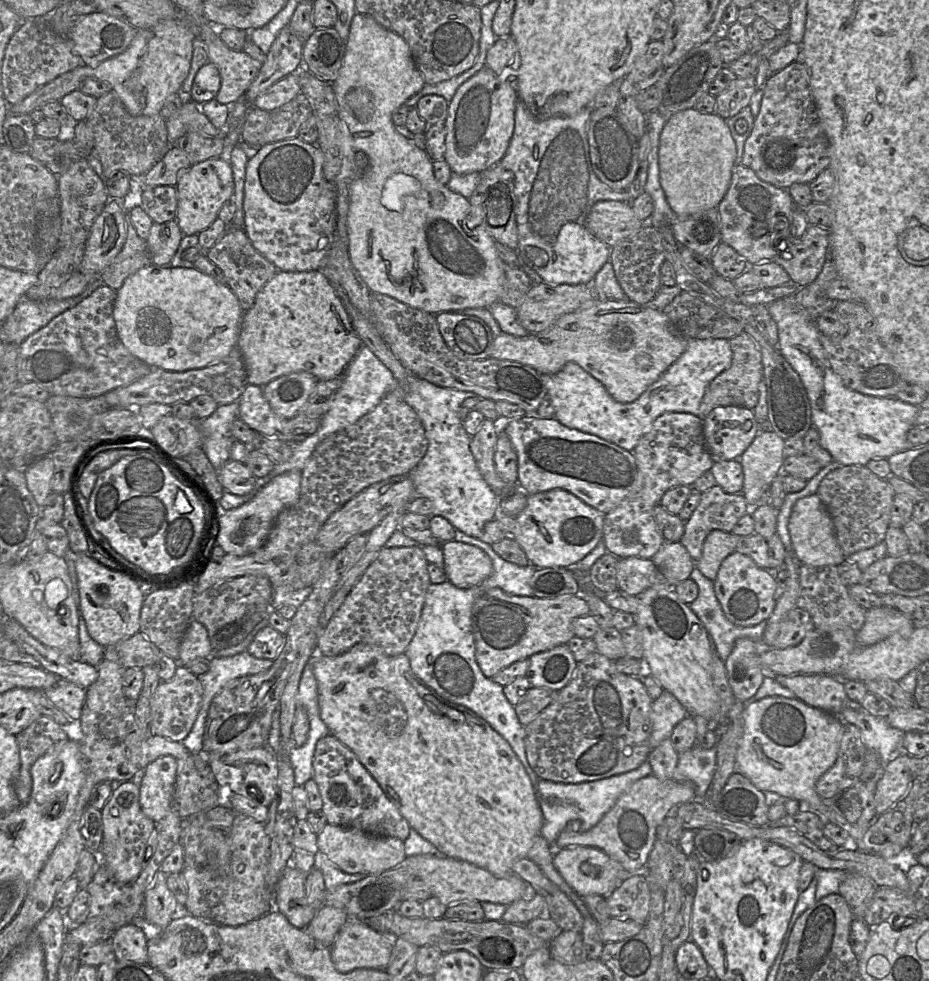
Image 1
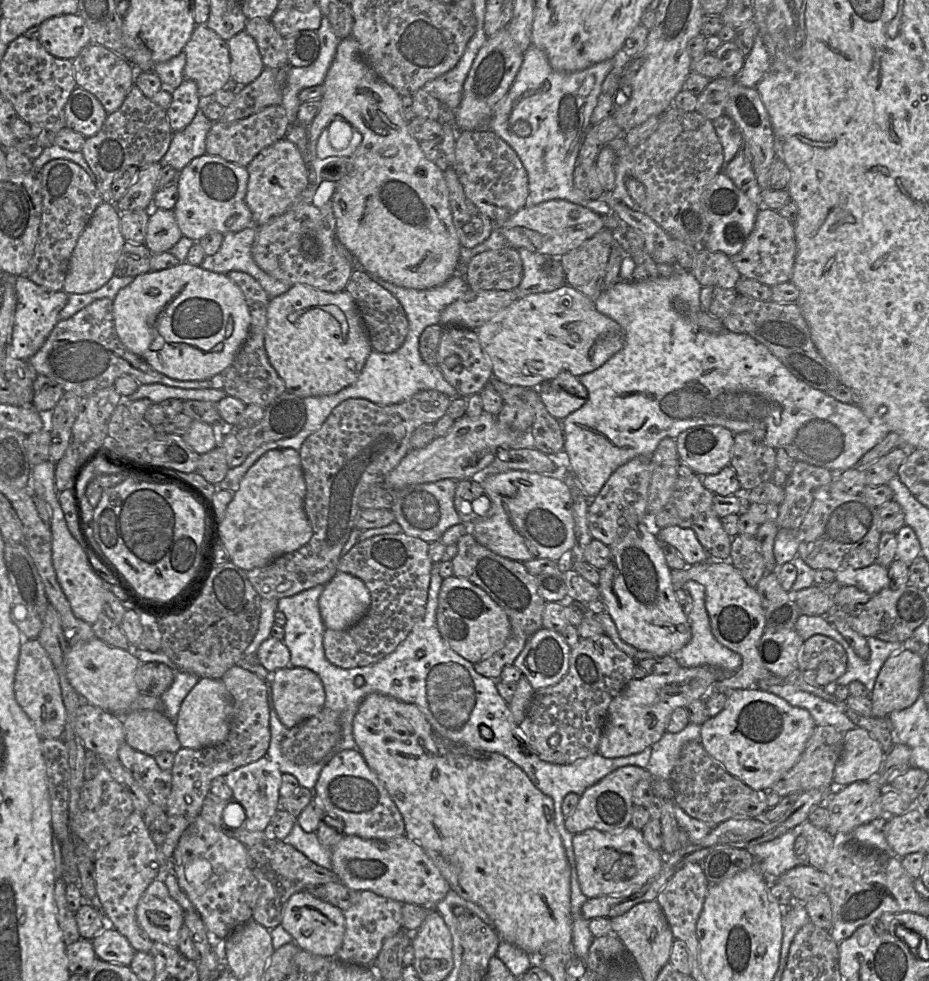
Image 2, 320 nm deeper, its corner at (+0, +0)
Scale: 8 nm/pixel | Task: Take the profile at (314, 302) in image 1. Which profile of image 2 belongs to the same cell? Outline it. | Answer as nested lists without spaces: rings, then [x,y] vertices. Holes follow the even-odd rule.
[[[294,284],[268,303],[265,350],[271,366],[283,380],[286,392],[304,399],[335,394],[355,383],[372,347],[356,304],[346,290],[331,293],[305,284]],[[290,313],[297,313],[297,320],[293,323],[287,318]]]

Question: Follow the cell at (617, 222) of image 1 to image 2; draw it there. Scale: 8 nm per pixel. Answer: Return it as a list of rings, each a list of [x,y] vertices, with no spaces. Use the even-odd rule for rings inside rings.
[[[562,199],[545,201],[535,206],[525,206],[506,221],[500,224],[495,224],[495,229],[499,230],[511,247],[516,249],[525,248],[531,252],[541,253],[552,257],[560,257],[569,251],[578,248],[603,228],[604,221],[600,214],[579,204]]]

